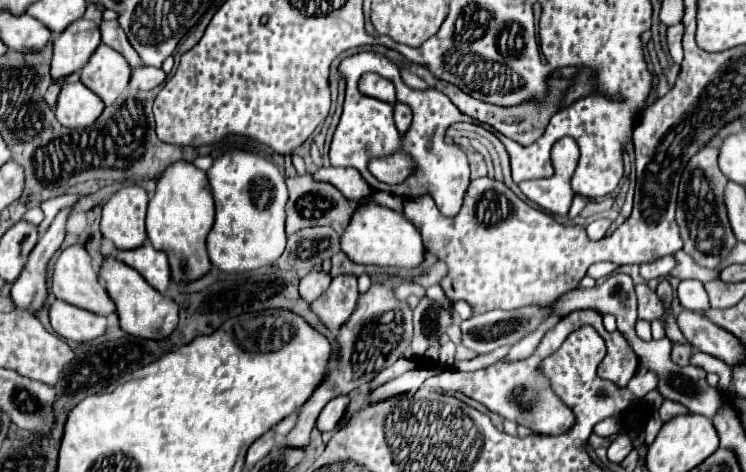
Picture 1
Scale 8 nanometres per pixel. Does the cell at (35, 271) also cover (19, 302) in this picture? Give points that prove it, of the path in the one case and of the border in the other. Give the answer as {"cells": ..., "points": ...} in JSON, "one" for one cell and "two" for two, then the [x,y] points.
{"cells":"one","points":[[26,287]]}

